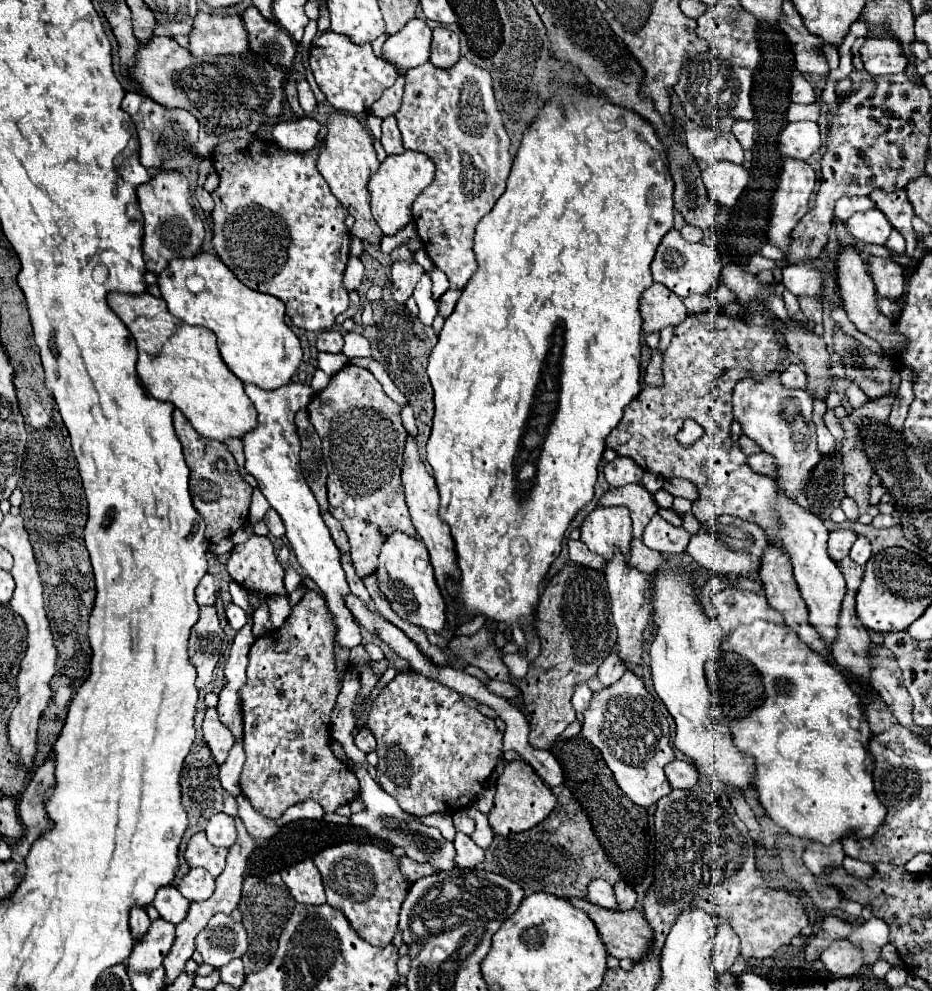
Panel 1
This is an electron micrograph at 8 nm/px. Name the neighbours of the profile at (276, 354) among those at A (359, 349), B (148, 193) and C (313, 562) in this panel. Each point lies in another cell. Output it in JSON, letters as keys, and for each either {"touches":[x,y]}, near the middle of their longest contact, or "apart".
{"A":"apart","B":{"touches":[178,257]},"C":{"touches":[265,389]}}

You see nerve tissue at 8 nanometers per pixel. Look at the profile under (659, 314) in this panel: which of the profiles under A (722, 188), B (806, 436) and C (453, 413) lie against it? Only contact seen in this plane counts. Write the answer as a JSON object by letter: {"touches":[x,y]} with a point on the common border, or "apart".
{"A":"apart","B":"apart","C":{"touches":[640,307]}}

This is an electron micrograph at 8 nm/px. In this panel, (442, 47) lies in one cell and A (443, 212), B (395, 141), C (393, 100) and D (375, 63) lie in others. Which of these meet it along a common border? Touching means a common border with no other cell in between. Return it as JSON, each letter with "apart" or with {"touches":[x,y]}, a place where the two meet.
{"A":{"touches":[443,68]},"B":"apart","C":"apart","D":"apart"}

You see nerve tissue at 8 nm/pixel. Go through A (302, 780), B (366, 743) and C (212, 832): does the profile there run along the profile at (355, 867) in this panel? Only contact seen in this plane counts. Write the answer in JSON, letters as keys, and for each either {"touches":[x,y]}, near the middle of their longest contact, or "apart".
{"A":"apart","B":"apart","C":"apart"}

